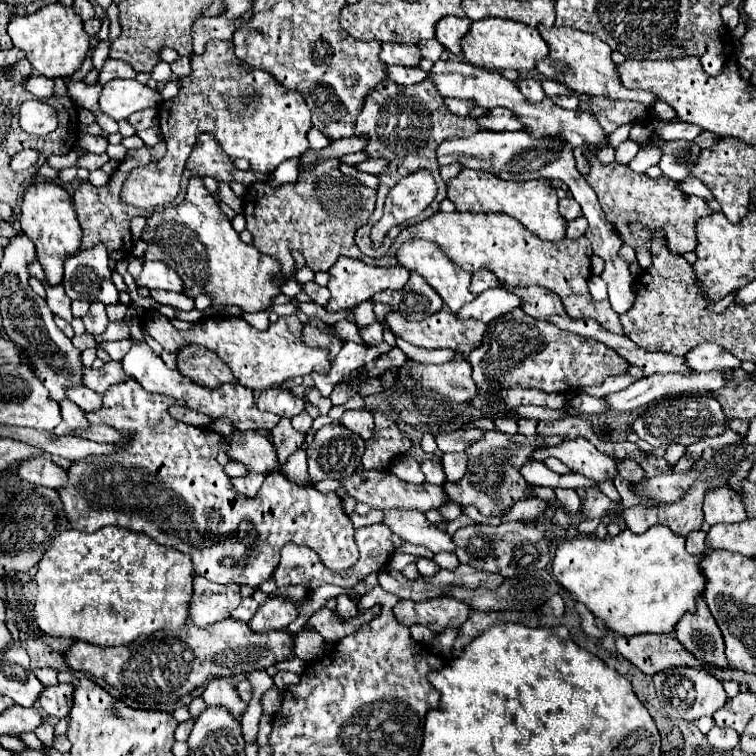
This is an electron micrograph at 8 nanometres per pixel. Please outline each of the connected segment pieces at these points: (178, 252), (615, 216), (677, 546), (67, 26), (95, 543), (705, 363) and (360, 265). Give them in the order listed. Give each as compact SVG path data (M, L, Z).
M191 178L187 196L175 208L155 212L145 226L147 260L159 260L173 268L183 280L183 294L195 298L207 294L211 306L239 306L243 312L263 312L281 294L281 266L271 256L259 254L251 244L241 242L231 220L221 212L219 202L207 192L201 178Z
M593 158L587 182L595 190L599 204L605 212L605 218L619 232L621 240L629 244L631 248L635 248L637 262L643 270L649 268L649 246L651 246L653 228L665 230L671 252L675 254L695 252L695 246L697 246L695 226L701 218L713 214L707 200L681 192L675 180L667 176L653 180L647 174L635 174L623 164L601 164Z
M651 526L643 534L635 534L629 528L619 536L575 536L563 540L555 548L551 572L555 580L569 592L573 602L585 604L591 614L605 624L605 628L621 636L637 634L671 634L683 612L695 608L695 598L703 592L705 580L701 576L703 556L687 554L685 538L673 534L667 526Z
M61 2L43 6L41 10L27 16L15 14L7 26L7 34L11 36L13 46L25 52L31 66L47 78L57 78L57 76L63 78L79 70L81 62L87 56L91 40L83 30L83 20L73 12L71 6L63 6Z
M105 526L93 534L67 530L53 540L37 564L35 582L35 618L45 634L83 640L95 646L121 646L143 634L177 630L187 622L193 594L193 564L189 556L175 548L155 544L149 536L125 528Z
M699 344L697 348L693 348L693 352L689 352L689 356L685 356L689 366L695 370L695 372L711 372L711 370L733 370L733 368L739 368L741 362L721 350L717 344Z
M339 258L331 270L329 270L329 292L331 292L331 300L325 306L327 312L337 312L337 310L347 310L347 308L355 308L357 304L371 300L373 294L381 292L381 290L401 290L407 280L409 280L409 270L401 268L401 266L393 266L393 268L379 268L379 266L369 266L365 262L353 260L353 258Z

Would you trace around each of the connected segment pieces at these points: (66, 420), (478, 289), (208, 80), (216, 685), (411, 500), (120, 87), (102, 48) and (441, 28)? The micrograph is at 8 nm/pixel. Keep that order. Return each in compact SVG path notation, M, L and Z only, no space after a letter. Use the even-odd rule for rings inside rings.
M61 400L61 424L53 430L55 436L65 436L69 434L73 428L87 428L89 422L85 420L85 412L81 408L77 408L77 404L73 404L71 400Z
M481 270L481 272L475 272L475 274L473 274L471 292L473 292L475 296L481 294L483 290L487 290L487 288L497 288L497 286L499 286L499 280L493 276L493 272Z
M211 40L201 56L191 58L191 76L181 78L179 94L171 100L161 102L161 106L159 106L159 128L161 128L161 136L167 144L165 156L147 166L133 168L121 188L121 200L135 208L153 208L153 206L171 204L175 200L175 196L179 194L185 162L187 162L191 148L201 132L213 134L229 158L233 158L233 160L247 158L255 172L267 174L267 172L273 172L273 168L277 168L283 160L299 158L309 150L307 132L311 126L313 126L311 112L301 94L281 86L269 72L249 68L241 60L237 60L231 40Z
M211 680L209 686L205 688L205 692L201 694L201 698L205 700L207 706L223 706L227 708L233 718L237 718L237 722L241 720L241 716L247 710L247 704L239 698L239 692L235 686L231 686L227 680Z
M363 470L363 472L355 472L347 478L341 478L341 488L351 496L355 498L357 502L363 502L371 508L381 508L381 510L387 510L387 508L403 508L403 510L419 510L419 512L427 512L427 510L433 510L433 508L439 508L445 504L447 496L445 496L445 490L443 486L437 486L437 484L409 484L409 482L403 482L401 478L389 474L389 472L377 472L377 470Z
M111 80L103 86L99 106L111 118L125 120L129 114L145 108L155 108L161 102L157 90L137 82L137 80Z
M103 40L101 44L99 44L99 48L93 52L93 66L99 70L101 68L101 64L103 64L103 60L107 60L107 56L109 56L109 42L107 40Z
M445 16L445 20L437 22L437 34L435 38L455 56L459 56L463 50L461 50L461 38L469 32L471 28L471 20L465 18L465 20L457 20L457 18L449 18Z

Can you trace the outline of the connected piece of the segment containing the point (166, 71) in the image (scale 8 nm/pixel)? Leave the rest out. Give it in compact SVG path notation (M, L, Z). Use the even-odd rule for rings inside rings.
M159 62L155 68L153 68L153 72L151 72L151 78L155 78L157 82L169 82L169 78L171 78L171 68L169 68L169 64L165 64L165 62Z

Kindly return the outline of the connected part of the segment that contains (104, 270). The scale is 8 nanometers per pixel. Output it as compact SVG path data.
M101 246L89 252L77 252L65 262L63 288L71 300L89 300L103 304L119 302L119 290L111 280L109 258Z

